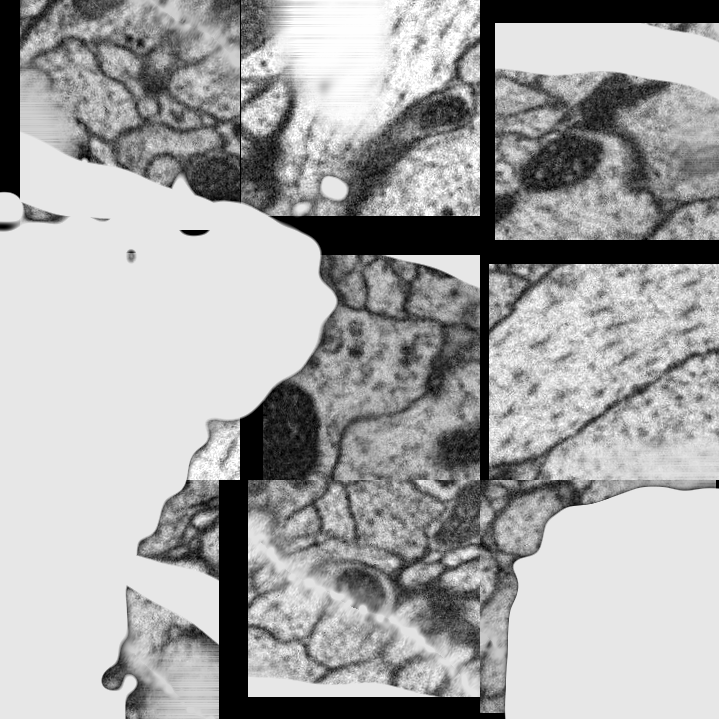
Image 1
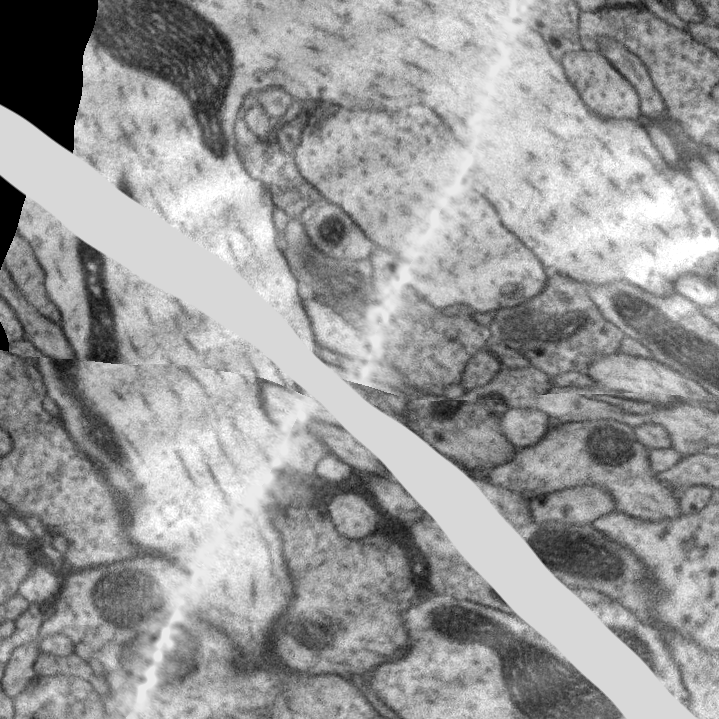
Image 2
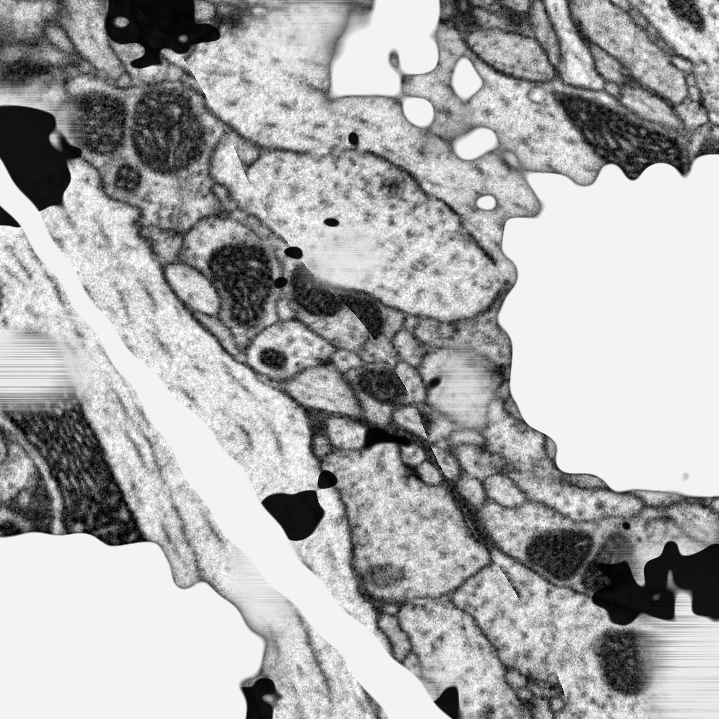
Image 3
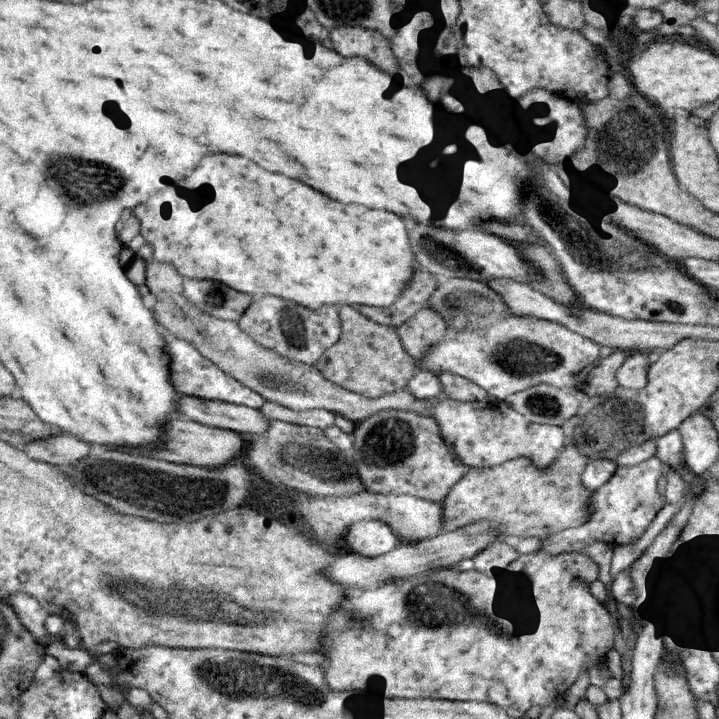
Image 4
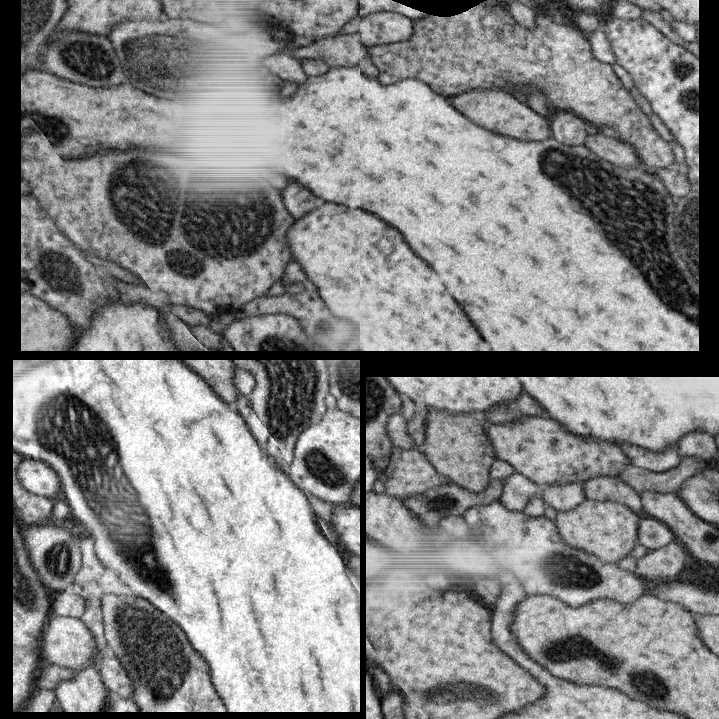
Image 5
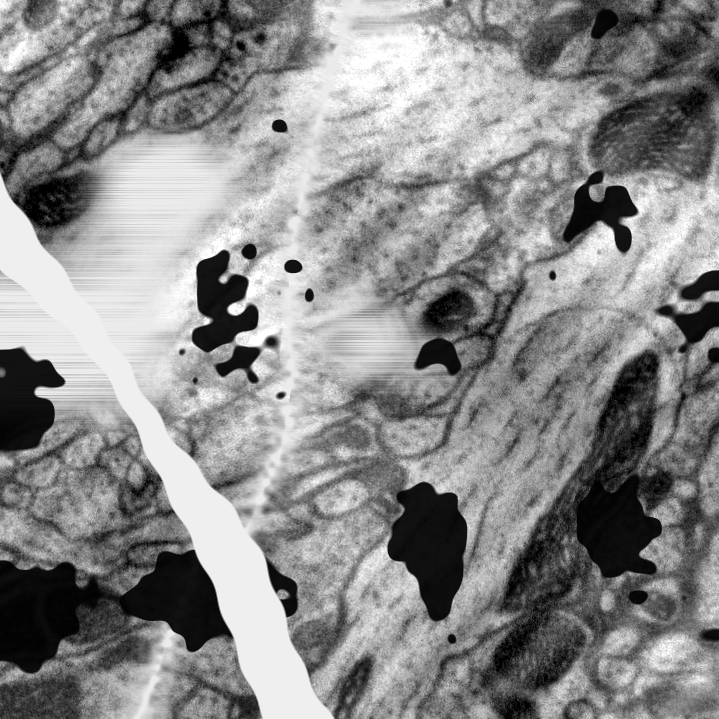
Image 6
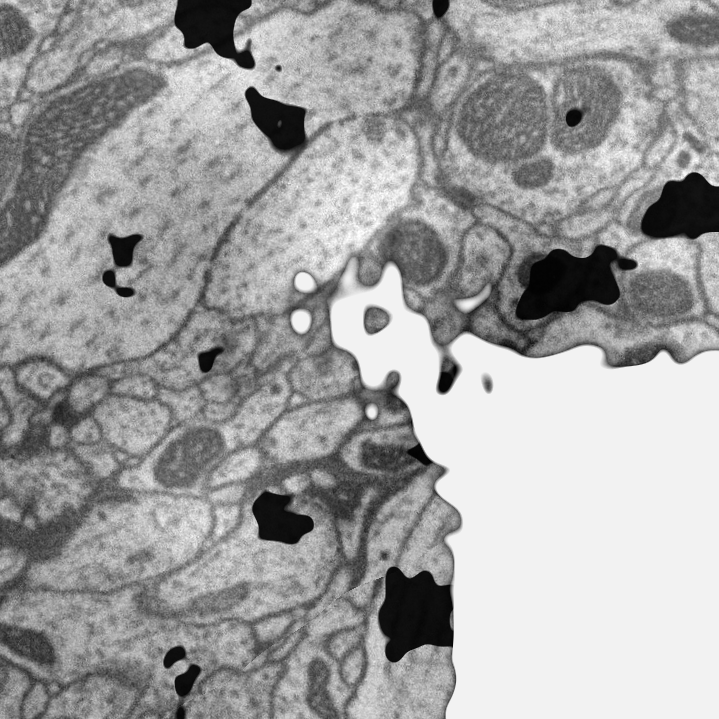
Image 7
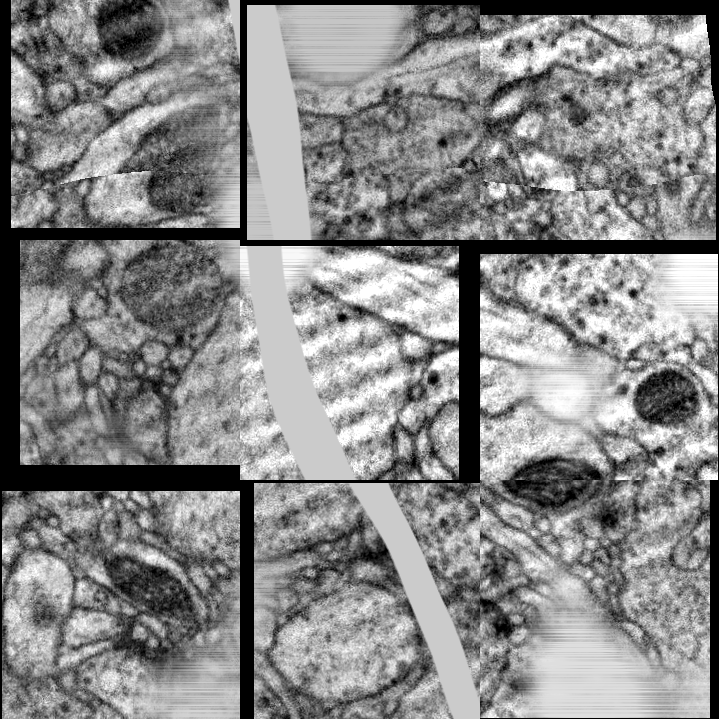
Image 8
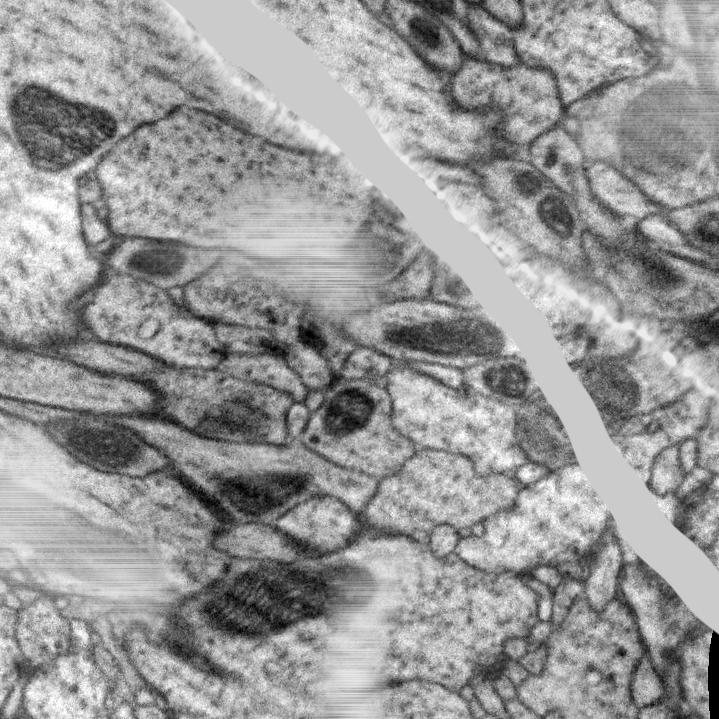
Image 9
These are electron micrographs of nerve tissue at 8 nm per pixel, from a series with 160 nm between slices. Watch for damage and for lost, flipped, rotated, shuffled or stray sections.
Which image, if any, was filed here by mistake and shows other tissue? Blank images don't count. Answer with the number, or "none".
8

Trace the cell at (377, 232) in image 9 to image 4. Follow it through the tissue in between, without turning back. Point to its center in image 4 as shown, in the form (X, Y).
(416, 297)

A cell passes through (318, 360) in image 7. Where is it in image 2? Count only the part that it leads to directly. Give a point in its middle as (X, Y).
(485, 365)

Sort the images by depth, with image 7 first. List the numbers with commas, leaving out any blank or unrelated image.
7, 5, 3, 6, 2, 1, 4, 9

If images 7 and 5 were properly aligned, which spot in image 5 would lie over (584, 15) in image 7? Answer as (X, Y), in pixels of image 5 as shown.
(152, 111)

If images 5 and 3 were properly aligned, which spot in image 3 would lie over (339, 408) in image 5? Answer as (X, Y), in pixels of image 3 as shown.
(302, 317)

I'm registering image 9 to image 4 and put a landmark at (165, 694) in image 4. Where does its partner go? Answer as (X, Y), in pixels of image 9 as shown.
(108, 641)

